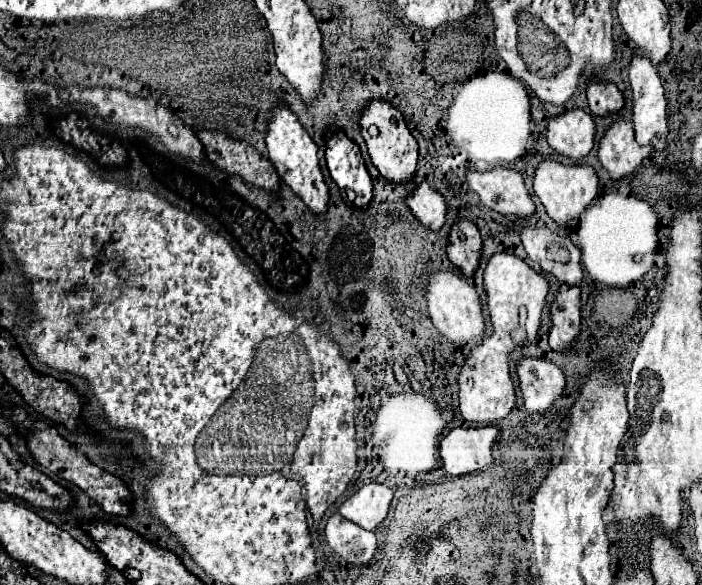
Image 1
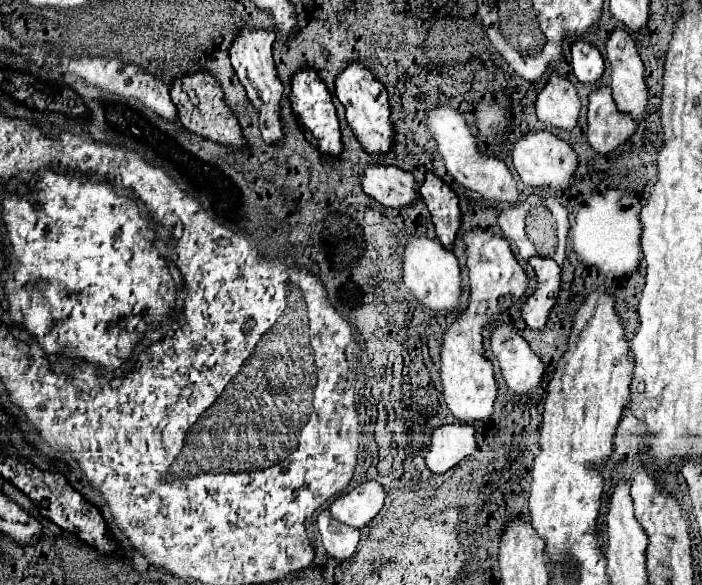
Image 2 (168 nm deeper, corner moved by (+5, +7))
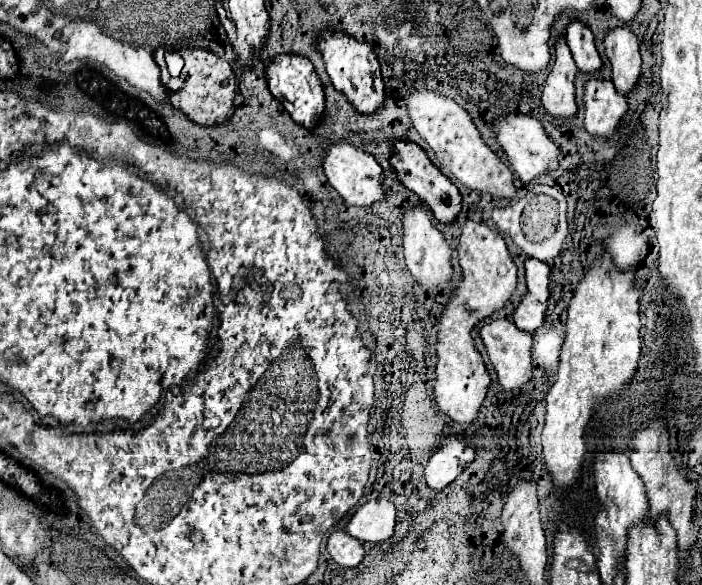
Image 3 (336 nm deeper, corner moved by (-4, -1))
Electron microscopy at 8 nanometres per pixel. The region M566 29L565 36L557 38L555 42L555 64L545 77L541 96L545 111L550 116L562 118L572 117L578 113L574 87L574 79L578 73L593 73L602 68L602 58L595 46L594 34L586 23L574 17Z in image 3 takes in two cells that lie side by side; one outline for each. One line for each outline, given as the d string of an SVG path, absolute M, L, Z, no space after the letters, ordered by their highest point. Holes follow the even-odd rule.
M573 18L572 22L568 24L565 30L564 40L566 40L567 46L571 49L571 54L573 56L573 60L575 65L578 68L579 72L582 73L593 73L602 68L601 57L599 55L599 51L595 46L594 42L594 34L591 29L586 26L584 21L580 19Z
M564 37L555 42L555 64L543 84L541 102L550 116L568 118L578 112L574 79L579 71Z

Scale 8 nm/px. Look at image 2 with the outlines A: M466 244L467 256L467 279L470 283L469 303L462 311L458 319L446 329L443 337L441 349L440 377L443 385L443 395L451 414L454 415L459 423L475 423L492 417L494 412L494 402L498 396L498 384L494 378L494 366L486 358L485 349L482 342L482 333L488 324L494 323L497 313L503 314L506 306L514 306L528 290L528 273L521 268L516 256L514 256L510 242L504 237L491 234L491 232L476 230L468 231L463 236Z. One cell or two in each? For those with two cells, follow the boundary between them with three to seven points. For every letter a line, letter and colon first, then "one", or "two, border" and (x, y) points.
A: one

